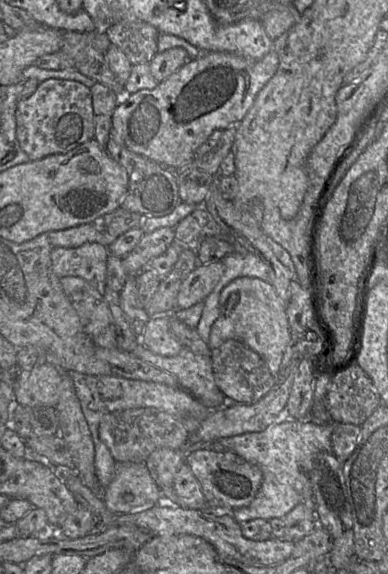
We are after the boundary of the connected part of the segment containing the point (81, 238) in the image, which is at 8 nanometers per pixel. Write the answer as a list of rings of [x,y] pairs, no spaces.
[[[179,202],[174,210],[162,217],[153,217],[148,215],[143,215],[140,213],[134,213],[122,208],[118,208],[111,213],[103,215],[94,221],[79,226],[48,232],[49,242],[54,247],[64,247],[64,248],[76,248],[85,243],[99,243],[103,246],[109,248],[109,246],[122,234],[133,228],[141,229],[145,234],[151,233],[156,229],[163,227],[175,228],[177,224],[192,213],[198,206],[195,204],[188,204],[185,202]]]

